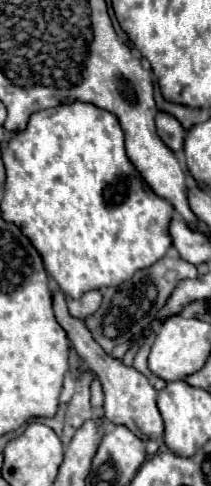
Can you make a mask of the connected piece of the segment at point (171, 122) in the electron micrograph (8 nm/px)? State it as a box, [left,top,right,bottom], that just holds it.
[155,113,185,153]

